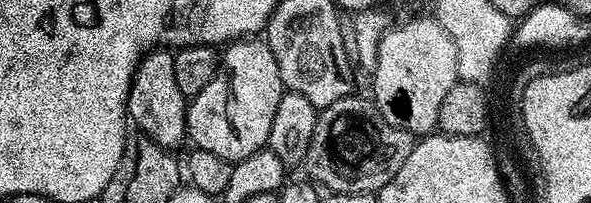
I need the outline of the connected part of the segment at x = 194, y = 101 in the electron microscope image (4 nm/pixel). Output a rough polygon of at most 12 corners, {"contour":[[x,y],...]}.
{"contour":[[266,41],[222,51],[187,138],[233,164],[267,146],[285,87]]}

